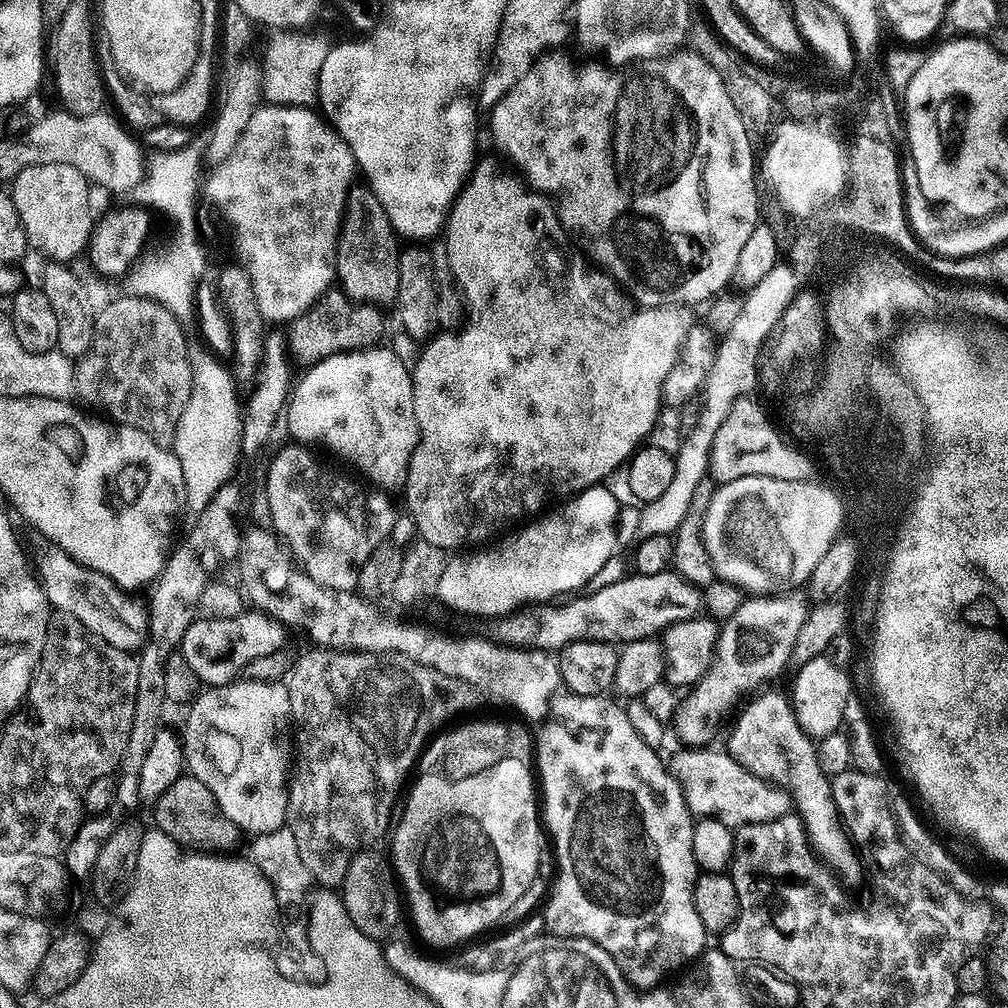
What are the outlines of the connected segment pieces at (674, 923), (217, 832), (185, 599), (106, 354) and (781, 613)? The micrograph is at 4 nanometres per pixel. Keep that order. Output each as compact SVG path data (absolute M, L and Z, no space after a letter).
M569 690L553 696L552 702L548 706L548 715L539 725L539 727L541 726L540 733L536 738L534 737L534 753L536 752L537 764L535 767L538 769L538 784L542 789L542 820L546 825L547 835L549 832L553 842L556 843L556 864L560 867L560 873L557 874L556 880L554 876L550 895L542 908L544 927L553 936L577 936L592 940L595 944L602 946L610 955L619 958L624 976L632 983L633 988L647 990L663 985L665 983L664 976L670 975L671 972L677 971L676 973L679 973L685 966L699 960L706 948L704 943L710 940L710 933L704 929L704 923L694 902L694 890L698 875L696 859L692 853L694 817L692 811L686 806L680 783L673 778L665 761L664 764L660 761L659 755L661 753L657 749L646 746L646 742L642 742L642 738L638 738L634 726L630 726L627 707L623 703L615 704L614 701L607 700L608 698L604 694L583 696Z
M185 774L177 778L174 786L170 786L162 798L158 798L156 803L151 805L152 820L155 831L165 832L171 836L181 849L203 850L213 854L223 853L225 850L232 850L236 843L242 839L240 829L236 828L230 818L226 818L220 813L220 808L216 804L216 799L198 782L198 778L191 774Z
M229 482L221 486L214 493L212 501L205 508L199 509L196 536L193 544L200 548L196 552L173 551L168 557L164 569L151 587L152 597L146 600L148 609L148 636L160 648L175 649L180 639L186 634L186 630L197 619L200 594L210 582L208 571L214 562L220 560L235 561L240 554L240 542L242 539L242 527L236 521L236 515L240 512L240 488L236 482Z
M133 294L120 296L101 310L99 308L93 320L95 328L91 345L74 368L77 397L80 396L85 405L90 404L104 410L103 413L117 423L132 425L150 434L162 445L171 443L183 401L192 386L193 365L191 360L188 360L184 332L180 329L181 321L158 302Z
M785 590L775 596L752 596L738 606L734 620L740 624L732 622L728 624L729 628L723 629L712 665L697 684L687 689L676 707L674 727L680 735L681 745L711 745L715 741L712 739L716 736L716 727L731 700L738 699L743 692L751 693L764 686L759 684L776 680L783 674L784 667L789 667L794 642L798 642L798 630L802 630L802 622L806 622L809 611L809 597L800 590Z

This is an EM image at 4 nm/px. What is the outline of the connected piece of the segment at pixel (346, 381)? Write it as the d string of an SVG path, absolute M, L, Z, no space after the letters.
M373 346L359 352L339 352L327 356L305 372L308 373L301 380L295 381L286 405L288 432L292 435L289 437L305 446L315 445L315 440L325 444L338 459L357 468L365 476L363 479L377 489L403 489L408 477L410 458L420 436L420 424L414 418L409 365L403 364L387 347Z

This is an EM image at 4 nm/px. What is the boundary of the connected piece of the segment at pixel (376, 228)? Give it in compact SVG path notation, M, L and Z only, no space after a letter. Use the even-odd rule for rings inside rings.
M367 186L353 187L348 194L348 207L344 209L344 218L340 222L340 239L336 245L336 280L342 285L342 290L351 296L357 304L373 306L395 305L399 282L399 251L397 237L392 231L392 223L386 218L378 198Z

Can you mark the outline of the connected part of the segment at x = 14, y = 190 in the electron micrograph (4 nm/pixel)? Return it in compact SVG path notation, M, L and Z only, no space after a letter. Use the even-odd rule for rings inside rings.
M50 162L26 166L10 182L12 201L18 210L20 226L24 230L24 240L32 243L42 255L48 256L52 262L72 262L76 255L83 253L92 238L94 215L92 216L92 200L88 197L90 182L74 166Z

